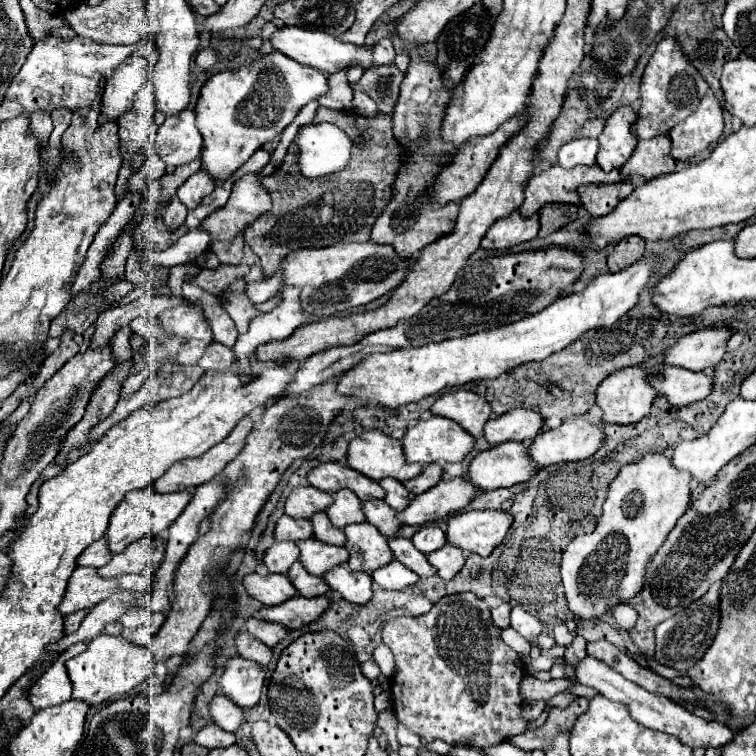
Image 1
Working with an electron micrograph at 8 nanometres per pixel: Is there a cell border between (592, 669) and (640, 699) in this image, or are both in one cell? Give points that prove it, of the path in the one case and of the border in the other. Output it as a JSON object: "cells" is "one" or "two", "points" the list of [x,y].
{"cells":"one","points":[[630,692]]}

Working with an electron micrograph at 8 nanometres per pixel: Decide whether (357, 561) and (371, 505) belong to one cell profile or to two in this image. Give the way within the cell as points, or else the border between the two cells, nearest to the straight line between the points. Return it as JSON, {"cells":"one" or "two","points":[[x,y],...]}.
{"cells":"two","points":[[365,521],[368,522],[368,524],[372,524],[372,526],[375,526],[388,539]]}

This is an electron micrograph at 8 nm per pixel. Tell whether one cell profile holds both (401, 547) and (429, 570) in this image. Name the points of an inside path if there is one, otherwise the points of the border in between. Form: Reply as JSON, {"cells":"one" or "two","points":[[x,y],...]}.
{"cells":"one","points":[[413,553]]}

